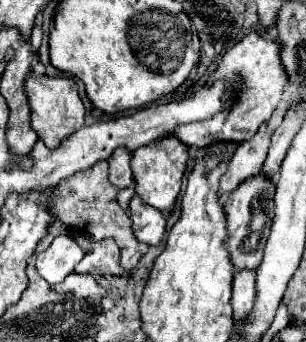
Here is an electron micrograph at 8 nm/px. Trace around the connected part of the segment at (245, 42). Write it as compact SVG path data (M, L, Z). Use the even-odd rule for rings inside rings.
M254 30L250 34L246 34L238 44L234 44L222 58L222 64L218 64L216 72L210 74L208 84L212 84L214 80L230 80L236 82L234 86L238 88L232 104L216 114L210 120L204 122L190 122L190 124L182 124L178 126L172 136L176 136L178 140L182 140L186 146L210 146L214 142L244 142L250 140L256 132L258 126L268 122L272 112L276 110L276 106L282 100L282 92L284 86L288 84L288 72L282 64L280 58L282 52L282 42L274 40L274 38L266 38L264 30ZM238 76L238 78L232 78Z

